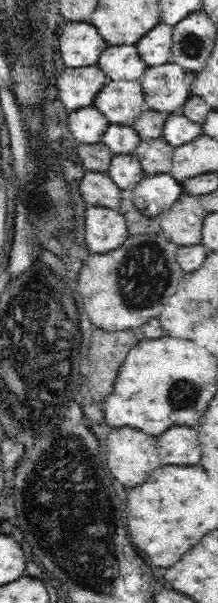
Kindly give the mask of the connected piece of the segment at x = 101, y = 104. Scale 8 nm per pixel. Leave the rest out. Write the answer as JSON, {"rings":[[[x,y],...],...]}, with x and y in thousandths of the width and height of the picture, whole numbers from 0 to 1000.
{"rings":[[[651,131],[569,136],[491,134],[427,174],[514,206],[606,207],[670,179]]]}

